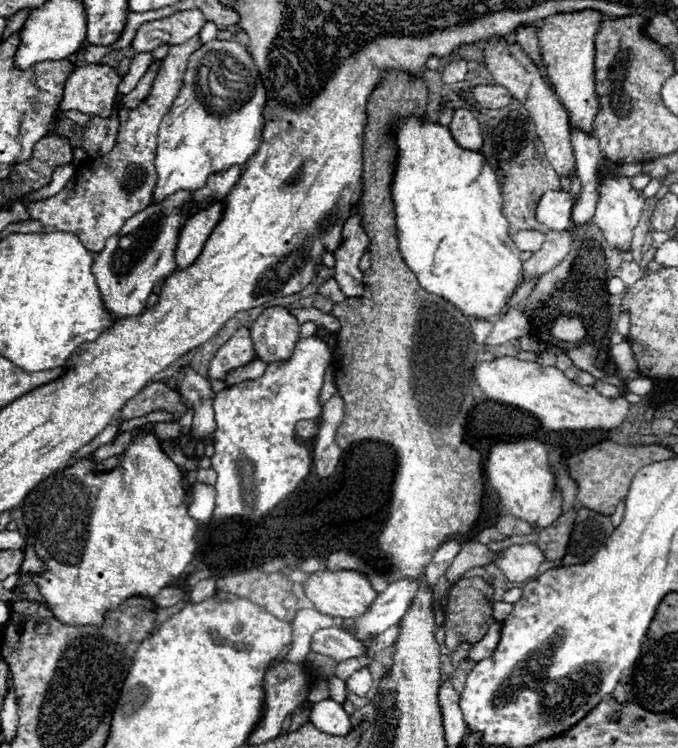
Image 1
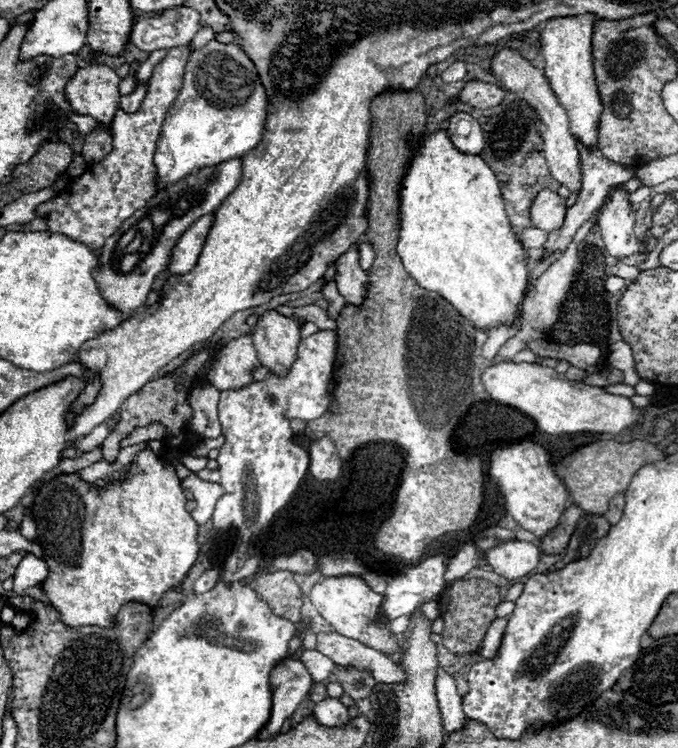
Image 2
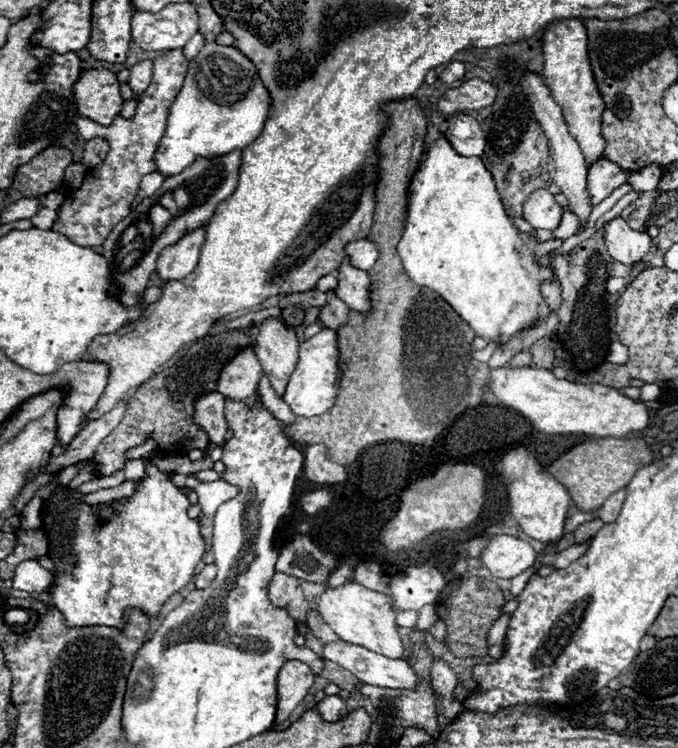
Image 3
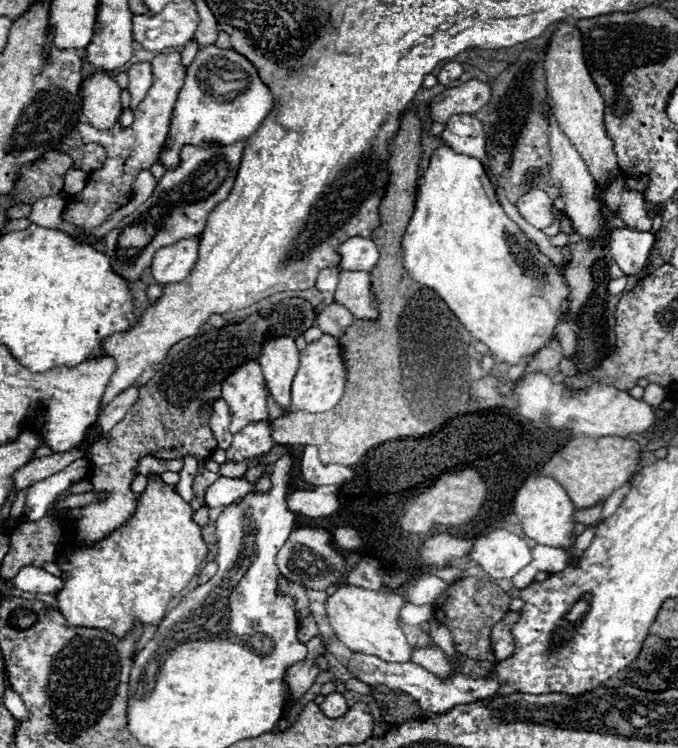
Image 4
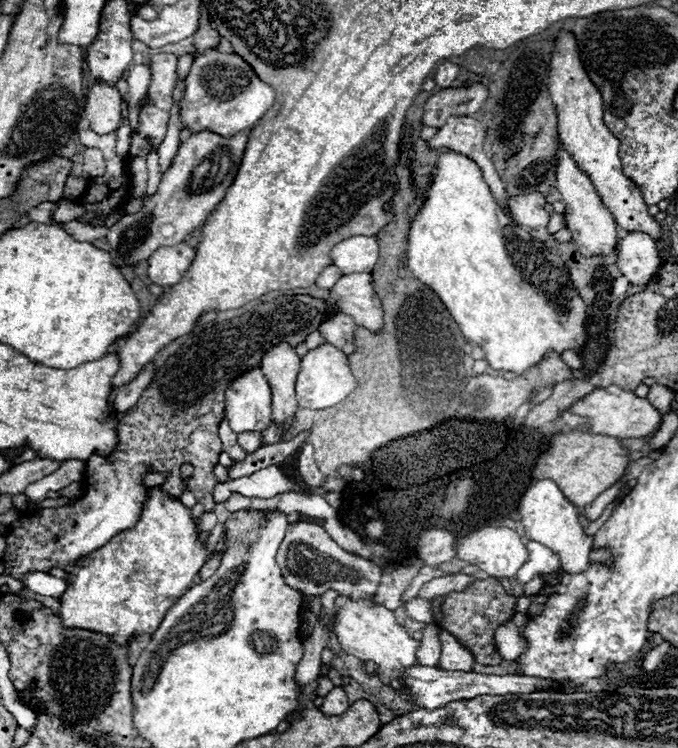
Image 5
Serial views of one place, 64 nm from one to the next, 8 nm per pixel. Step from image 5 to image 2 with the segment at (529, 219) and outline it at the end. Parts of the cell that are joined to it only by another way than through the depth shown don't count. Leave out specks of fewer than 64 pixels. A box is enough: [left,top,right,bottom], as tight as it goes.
[530,190,568,232]

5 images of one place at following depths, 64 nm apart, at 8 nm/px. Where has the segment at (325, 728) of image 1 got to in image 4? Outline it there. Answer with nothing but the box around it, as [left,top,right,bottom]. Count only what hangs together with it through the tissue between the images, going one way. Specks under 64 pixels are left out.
[320,692,348,718]

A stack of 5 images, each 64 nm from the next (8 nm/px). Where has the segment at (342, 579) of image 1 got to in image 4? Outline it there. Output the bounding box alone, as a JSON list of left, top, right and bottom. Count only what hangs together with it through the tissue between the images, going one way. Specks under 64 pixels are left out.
[324,586,412,662]

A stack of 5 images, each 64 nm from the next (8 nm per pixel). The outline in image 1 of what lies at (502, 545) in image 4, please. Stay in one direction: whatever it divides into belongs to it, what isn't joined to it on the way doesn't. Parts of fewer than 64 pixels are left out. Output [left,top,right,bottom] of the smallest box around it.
[494,544,546,582]

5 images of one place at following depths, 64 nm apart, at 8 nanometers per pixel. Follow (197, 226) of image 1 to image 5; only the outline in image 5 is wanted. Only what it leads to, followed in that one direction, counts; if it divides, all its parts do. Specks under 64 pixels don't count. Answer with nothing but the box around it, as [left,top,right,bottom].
[148,242,196,286]

